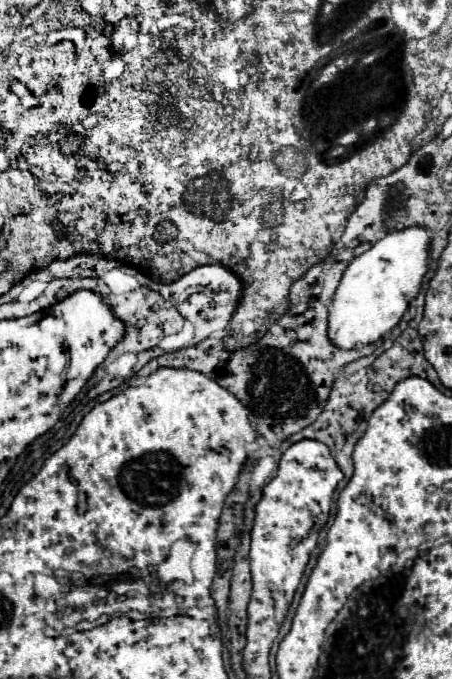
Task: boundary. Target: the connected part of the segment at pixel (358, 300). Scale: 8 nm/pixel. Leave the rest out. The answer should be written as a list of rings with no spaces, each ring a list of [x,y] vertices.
[[[412,225],[388,233],[366,253],[352,259],[336,289],[328,317],[328,333],[334,345],[340,349],[370,345],[398,325],[408,309],[408,303],[418,295],[422,279],[428,271],[430,241],[432,233],[426,227]]]

